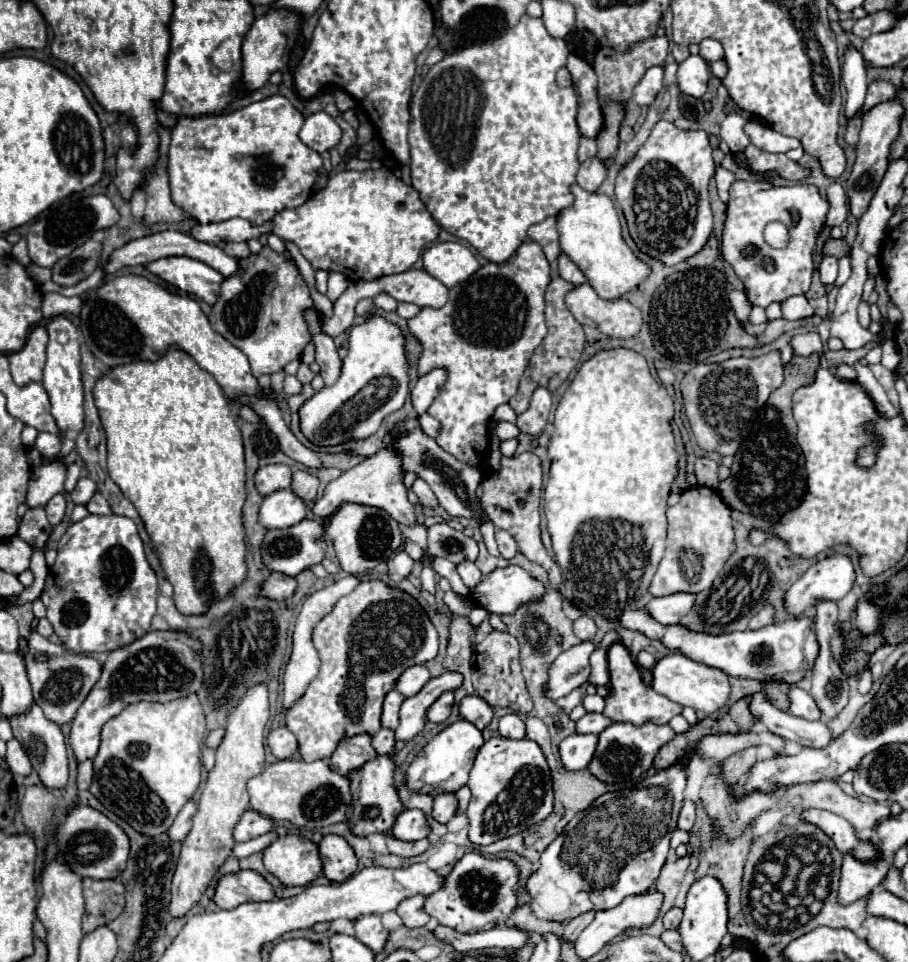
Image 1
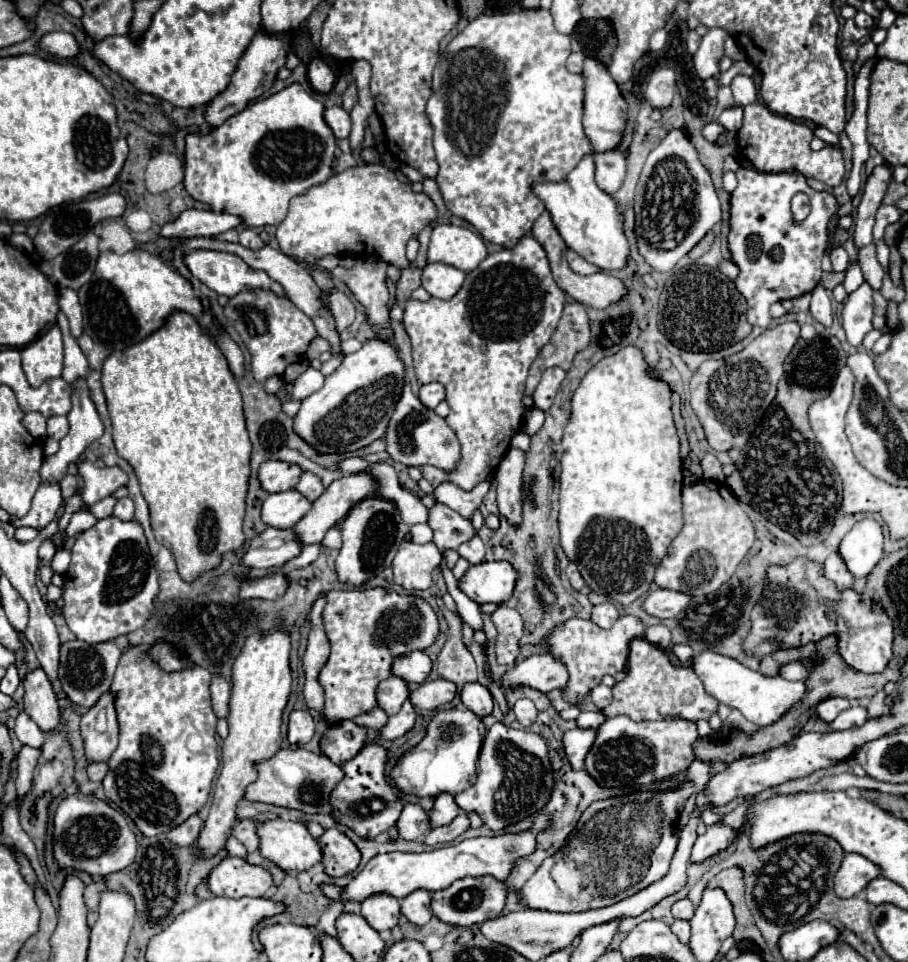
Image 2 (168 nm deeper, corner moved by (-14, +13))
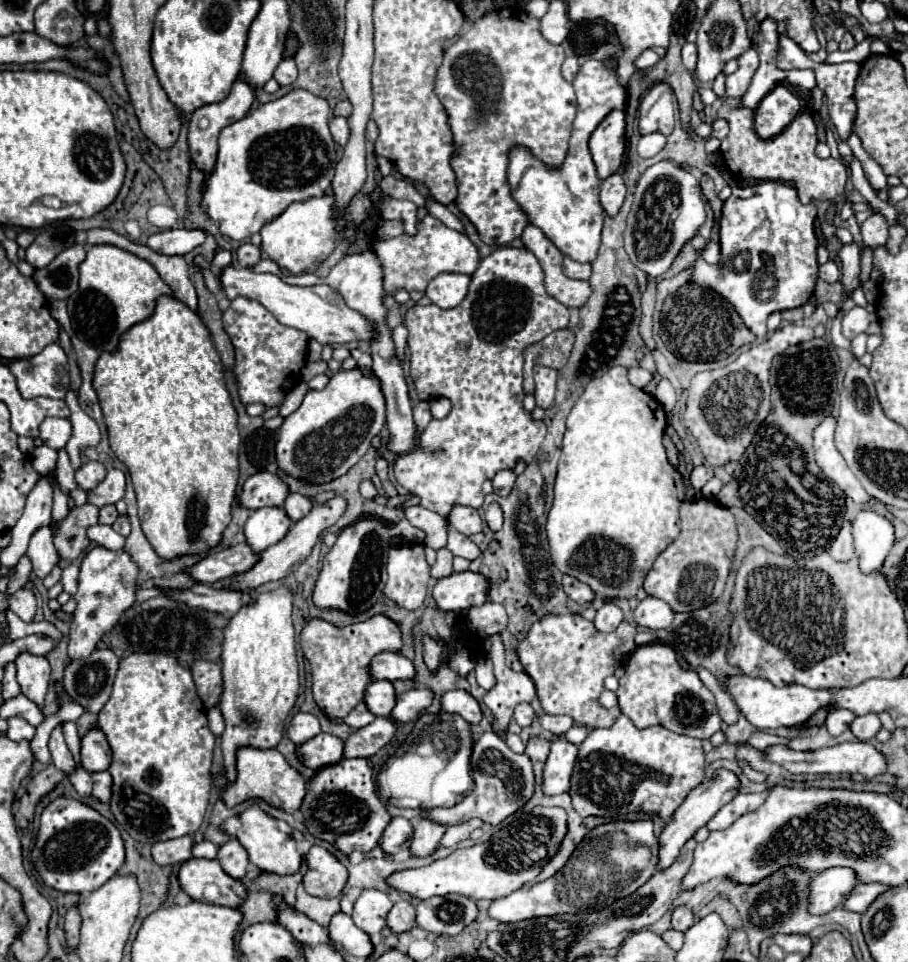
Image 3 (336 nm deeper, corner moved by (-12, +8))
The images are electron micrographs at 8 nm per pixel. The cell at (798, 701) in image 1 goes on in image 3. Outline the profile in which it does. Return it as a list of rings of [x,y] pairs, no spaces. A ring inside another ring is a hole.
[[[834,709],[826,717],[826,729],[832,735],[840,735],[848,729],[848,725],[852,723],[852,717],[854,717],[854,713],[848,711],[848,709]]]

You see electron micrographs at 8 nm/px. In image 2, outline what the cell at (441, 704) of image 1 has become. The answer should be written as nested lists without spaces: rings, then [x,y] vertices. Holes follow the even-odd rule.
[[[432,680],[420,684],[416,690],[410,692],[410,702],[414,704],[416,710],[436,710],[438,706],[450,702],[456,696],[456,684],[450,684],[448,680]]]

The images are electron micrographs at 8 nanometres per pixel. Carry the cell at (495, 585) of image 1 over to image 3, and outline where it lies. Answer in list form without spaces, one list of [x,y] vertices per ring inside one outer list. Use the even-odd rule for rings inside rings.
[[[474,571],[452,573],[450,577],[438,579],[434,587],[436,605],[444,613],[484,605],[488,601],[488,593],[490,593],[490,579]]]

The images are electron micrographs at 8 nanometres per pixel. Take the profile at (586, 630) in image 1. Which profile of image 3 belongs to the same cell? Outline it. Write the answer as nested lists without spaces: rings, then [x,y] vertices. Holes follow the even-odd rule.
[[[604,603],[598,611],[596,611],[596,617],[594,617],[594,625],[598,631],[604,631],[604,633],[610,633],[612,629],[616,629],[622,621],[622,609],[614,603]]]

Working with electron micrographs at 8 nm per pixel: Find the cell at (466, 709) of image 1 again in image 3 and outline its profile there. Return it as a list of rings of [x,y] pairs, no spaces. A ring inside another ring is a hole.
[[[456,689],[452,693],[444,693],[442,709],[446,713],[456,713],[456,715],[464,717],[472,725],[480,723],[480,719],[482,719],[480,703],[468,691],[462,691],[462,689]]]

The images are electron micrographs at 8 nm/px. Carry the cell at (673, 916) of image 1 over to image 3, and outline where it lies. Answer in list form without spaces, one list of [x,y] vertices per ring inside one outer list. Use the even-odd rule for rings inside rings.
[[[676,907],[672,911],[672,929],[678,929],[678,931],[686,931],[690,929],[694,923],[694,911],[688,909],[688,907]]]

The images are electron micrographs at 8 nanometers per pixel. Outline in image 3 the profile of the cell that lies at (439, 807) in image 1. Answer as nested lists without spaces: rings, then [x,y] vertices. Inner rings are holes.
[[[420,817],[420,821],[414,823],[414,839],[410,845],[412,855],[420,855],[420,857],[430,855],[440,845],[444,831],[446,825],[430,821],[428,817]]]

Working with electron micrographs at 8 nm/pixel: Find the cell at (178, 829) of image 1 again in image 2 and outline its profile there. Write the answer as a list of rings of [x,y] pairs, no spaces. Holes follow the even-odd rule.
[[[194,814],[194,816],[190,816],[186,822],[182,822],[180,826],[176,826],[174,830],[170,830],[170,832],[166,834],[166,838],[168,838],[170,844],[174,844],[174,846],[192,846],[192,844],[196,842],[196,838],[198,838],[200,826],[202,826],[200,816]]]

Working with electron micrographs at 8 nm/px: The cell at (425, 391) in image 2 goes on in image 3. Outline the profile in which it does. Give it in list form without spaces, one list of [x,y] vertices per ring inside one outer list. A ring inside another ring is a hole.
[[[418,401],[414,405],[414,421],[418,431],[424,431],[424,427],[430,423],[432,415],[430,415],[430,401]]]

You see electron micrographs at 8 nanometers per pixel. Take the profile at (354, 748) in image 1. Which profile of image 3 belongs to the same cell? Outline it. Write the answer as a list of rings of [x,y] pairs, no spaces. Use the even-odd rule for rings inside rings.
[[[320,733],[298,747],[298,755],[310,769],[322,769],[342,761],[344,757],[344,741],[332,733]]]

